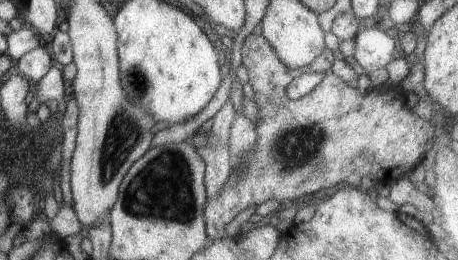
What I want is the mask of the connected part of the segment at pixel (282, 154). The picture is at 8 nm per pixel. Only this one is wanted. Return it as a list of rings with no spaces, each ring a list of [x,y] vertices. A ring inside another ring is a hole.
[[[250,33],[242,43],[242,63],[248,76],[247,84],[253,91],[253,101],[257,109],[257,121],[254,123],[254,153],[248,153],[248,159],[240,165],[231,167],[230,175],[226,177],[222,189],[214,199],[204,201],[205,233],[208,240],[222,239],[226,236],[224,227],[228,222],[242,210],[251,205],[256,207],[267,200],[282,201],[297,199],[308,193],[316,194],[320,187],[328,185],[344,184],[344,180],[353,172],[360,173],[360,176],[368,174],[381,177],[391,183],[393,179],[408,174],[422,161],[425,153],[433,147],[434,122],[422,121],[417,115],[407,109],[404,97],[398,93],[395,86],[388,86],[385,90],[361,91],[356,86],[344,83],[331,71],[334,60],[332,51],[322,49],[322,53],[314,57],[308,65],[290,69],[286,67],[270,43],[262,37]],[[313,72],[324,74],[322,81],[311,91],[290,101],[285,95],[286,86],[294,78]]]

